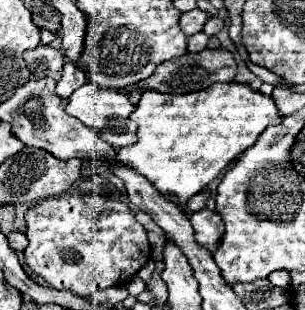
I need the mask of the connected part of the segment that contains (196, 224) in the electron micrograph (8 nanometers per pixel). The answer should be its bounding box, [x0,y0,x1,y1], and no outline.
[189,208,225,252]

